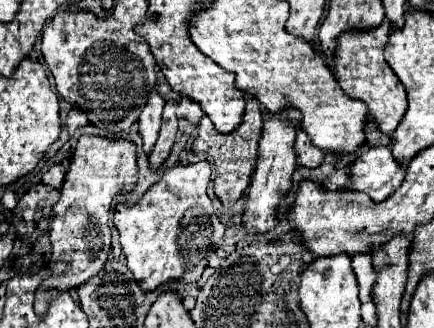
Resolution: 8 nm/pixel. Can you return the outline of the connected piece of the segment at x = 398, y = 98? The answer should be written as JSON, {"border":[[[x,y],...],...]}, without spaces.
{"border":[[[382,21],[376,29],[370,29],[368,33],[340,33],[336,41],[336,53],[334,53],[332,65],[344,93],[354,99],[362,99],[368,105],[368,111],[372,119],[378,123],[378,127],[384,133],[392,135],[400,119],[404,117],[408,101],[406,101],[404,85],[400,83],[400,79],[390,69],[390,65],[382,55],[388,43],[388,35],[390,35],[388,21]]]}

